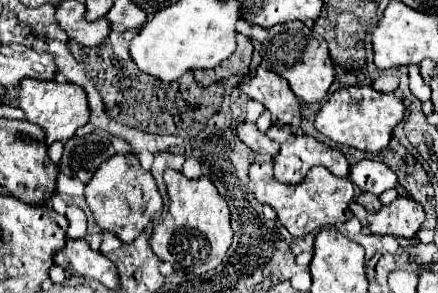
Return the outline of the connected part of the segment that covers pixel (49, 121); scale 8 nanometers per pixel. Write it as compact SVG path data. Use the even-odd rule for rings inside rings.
M24 78L20 82L18 106L26 112L26 120L28 122L38 124L46 132L46 142L48 144L52 144L56 140L66 142L90 118L86 92L76 84L58 84L58 82L48 82L48 80L42 82L42 80Z

